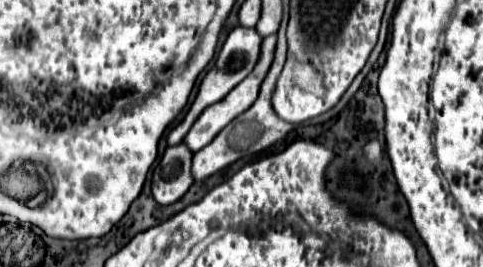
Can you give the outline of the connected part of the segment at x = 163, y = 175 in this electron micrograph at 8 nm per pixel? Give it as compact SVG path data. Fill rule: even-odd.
M180 142L168 146L162 160L152 172L152 194L158 204L174 204L192 186L192 150Z

